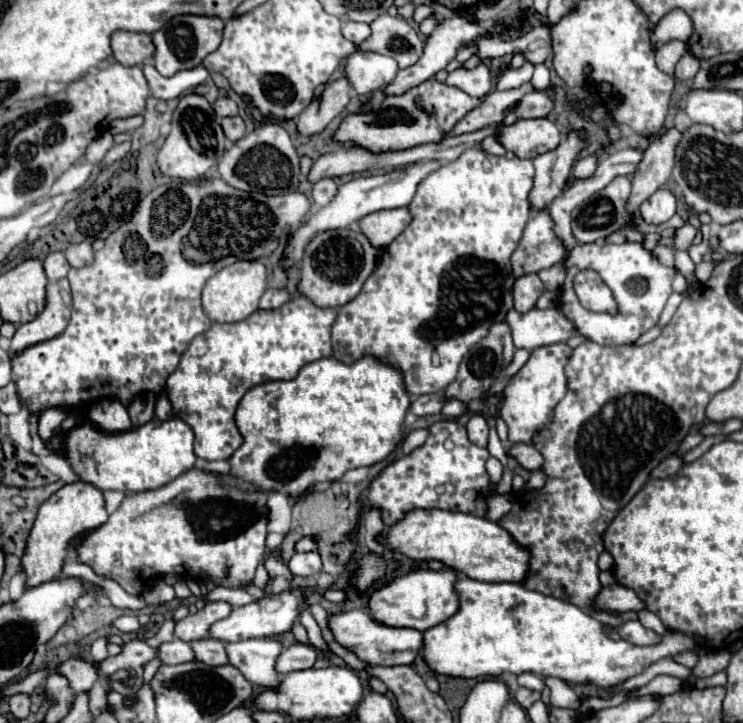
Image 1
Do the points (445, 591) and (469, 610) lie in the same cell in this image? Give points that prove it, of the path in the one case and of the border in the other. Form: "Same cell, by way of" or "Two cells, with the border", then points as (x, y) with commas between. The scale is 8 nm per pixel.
Two cells, with the border (442, 624), (459, 611), (461, 597), (458, 593), (457, 583), (461, 576)

